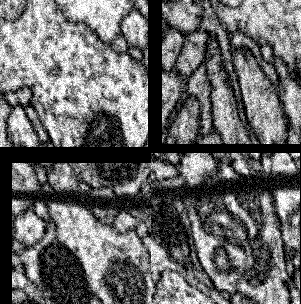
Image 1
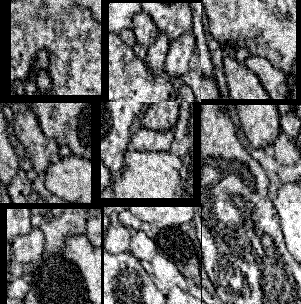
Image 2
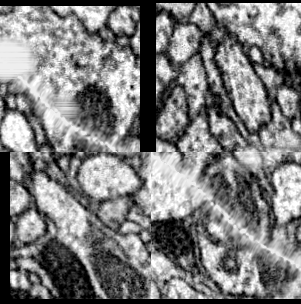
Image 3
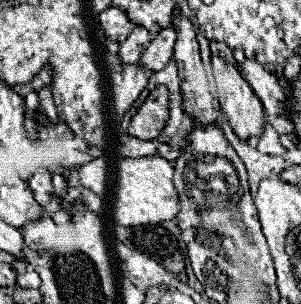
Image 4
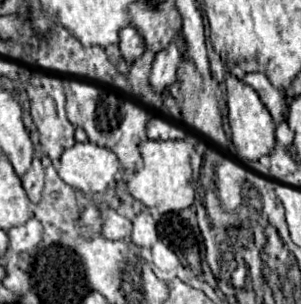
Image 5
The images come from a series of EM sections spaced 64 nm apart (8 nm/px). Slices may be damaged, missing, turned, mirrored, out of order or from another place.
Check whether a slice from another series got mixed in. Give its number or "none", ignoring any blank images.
none

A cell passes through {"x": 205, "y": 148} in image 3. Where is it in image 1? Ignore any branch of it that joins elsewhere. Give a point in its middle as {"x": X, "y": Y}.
{"x": 197, "y": 165}

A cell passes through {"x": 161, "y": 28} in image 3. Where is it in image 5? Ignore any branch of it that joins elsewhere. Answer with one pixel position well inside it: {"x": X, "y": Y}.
{"x": 138, "y": 73}

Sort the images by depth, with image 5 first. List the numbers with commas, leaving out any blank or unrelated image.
5, 2, 4, 1, 3

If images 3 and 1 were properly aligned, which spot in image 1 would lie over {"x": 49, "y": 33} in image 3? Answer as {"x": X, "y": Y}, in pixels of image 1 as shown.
{"x": 63, "y": 42}

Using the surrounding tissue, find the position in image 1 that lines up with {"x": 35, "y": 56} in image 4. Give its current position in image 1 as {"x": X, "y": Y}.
{"x": 15, "y": 69}

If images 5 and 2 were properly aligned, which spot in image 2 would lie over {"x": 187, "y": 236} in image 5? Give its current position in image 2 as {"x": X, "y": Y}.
{"x": 187, "y": 248}

